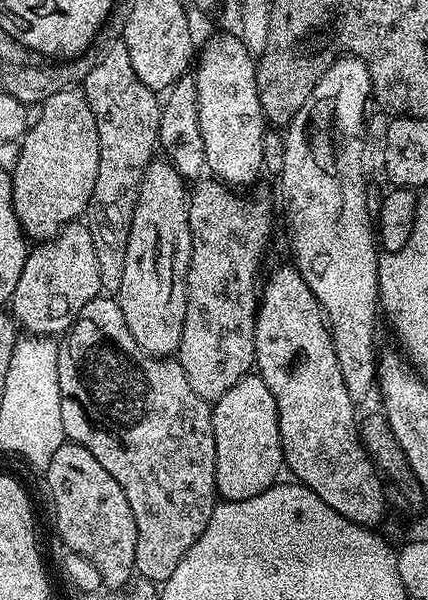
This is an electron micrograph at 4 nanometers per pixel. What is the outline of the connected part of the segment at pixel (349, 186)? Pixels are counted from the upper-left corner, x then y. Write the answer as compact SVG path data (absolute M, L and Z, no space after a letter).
M343 56L335 60L328 68L328 72L324 72L324 76L320 76L320 80L316 84L316 88L312 88L308 100L304 100L304 108L300 108L300 112L296 112L296 116L291 120L289 126L285 127L284 168L280 177L282 194L286 197L286 226L290 229L290 250L294 253L293 265L298 267L300 276L304 276L304 284L308 284L308 288L312 288L312 296L316 296L316 300L322 306L326 325L330 327L332 344L336 348L336 360L340 360L340 376L344 376L344 388L348 388L348 392L356 404L362 404L362 401L370 393L372 395L375 393L378 380L378 359L380 357L380 350L374 347L374 337L378 334L378 318L380 322L380 303L378 300L380 246L376 241L376 226L372 221L372 202L370 206L369 200L366 199L366 178L362 175L362 141L366 138L366 109L369 108L370 102L372 106L373 92L374 85L370 79L368 68L359 58Z

